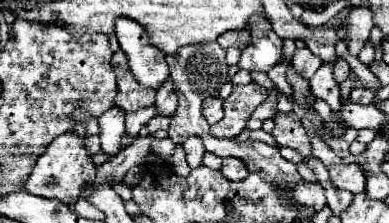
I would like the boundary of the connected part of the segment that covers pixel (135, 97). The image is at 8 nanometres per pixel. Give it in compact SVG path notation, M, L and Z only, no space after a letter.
M116 51L114 53L112 67L114 67L116 79L118 79L116 107L120 107L126 113L130 113L130 111L138 111L138 109L144 109L144 107L154 105L156 91L146 89L146 87L134 83L134 75L130 75L130 67L128 67L128 61L126 61L124 51Z

